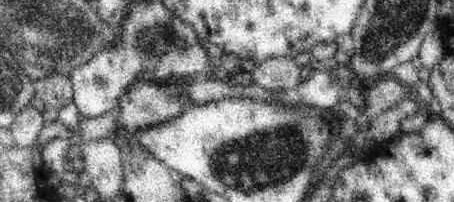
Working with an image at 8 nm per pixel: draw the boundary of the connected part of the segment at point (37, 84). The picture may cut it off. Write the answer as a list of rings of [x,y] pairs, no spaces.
[[[57,74],[33,81],[35,92],[49,112],[57,112],[73,102],[73,84],[69,75]]]

